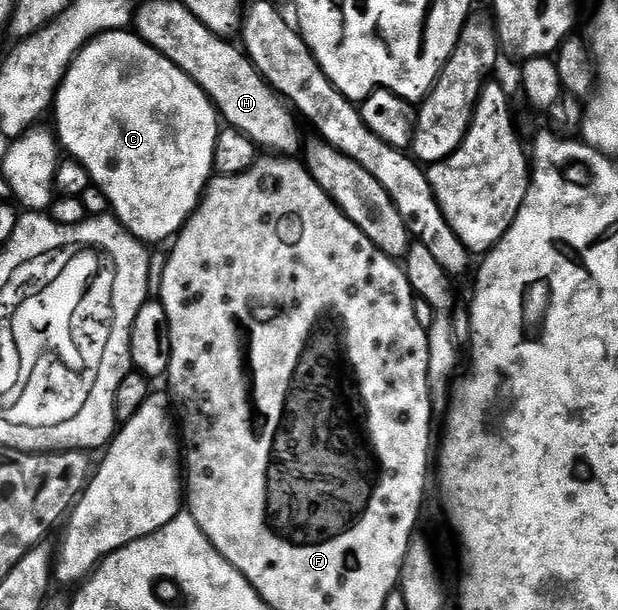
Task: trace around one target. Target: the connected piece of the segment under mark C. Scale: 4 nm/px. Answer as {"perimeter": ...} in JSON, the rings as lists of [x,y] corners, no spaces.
{"perimeter":[[[114,29],[112,33],[100,33],[98,37],[94,37],[89,44],[82,47],[80,53],[70,63],[65,77],[57,89],[56,109],[57,129],[55,128],[55,136],[60,148],[64,152],[66,149],[69,152],[66,154],[72,160],[83,163],[83,167],[87,167],[90,182],[98,185],[103,191],[103,195],[107,195],[112,216],[121,222],[124,229],[146,243],[165,240],[168,242],[176,237],[185,226],[185,220],[201,204],[205,187],[215,173],[213,160],[215,159],[215,143],[219,132],[219,114],[217,108],[213,106],[212,99],[199,87],[199,83],[195,83],[182,69],[175,67],[175,63],[171,63],[171,59],[167,59],[162,53],[155,51],[155,47],[151,47],[142,37],[138,37],[136,32]]]}

